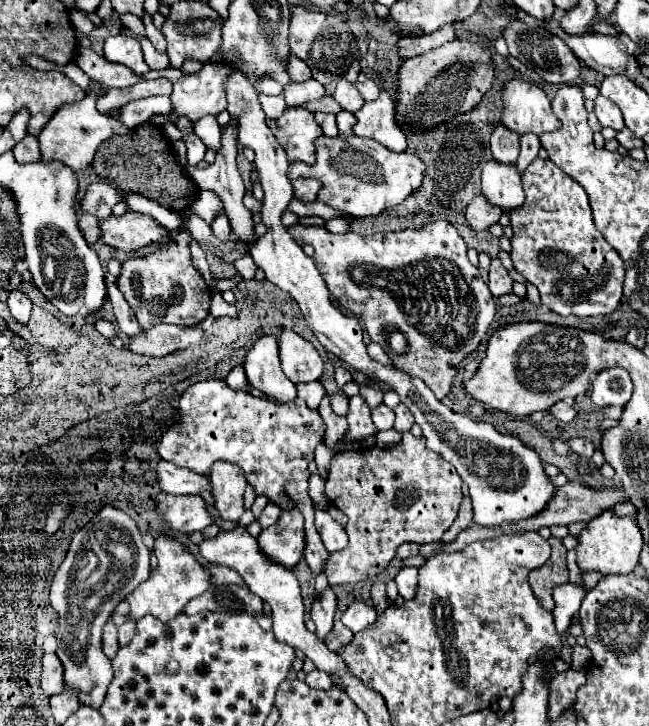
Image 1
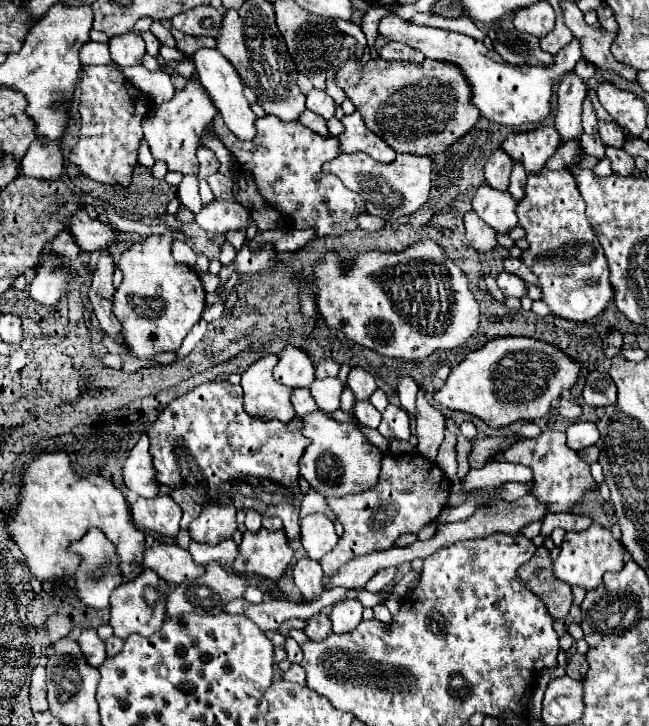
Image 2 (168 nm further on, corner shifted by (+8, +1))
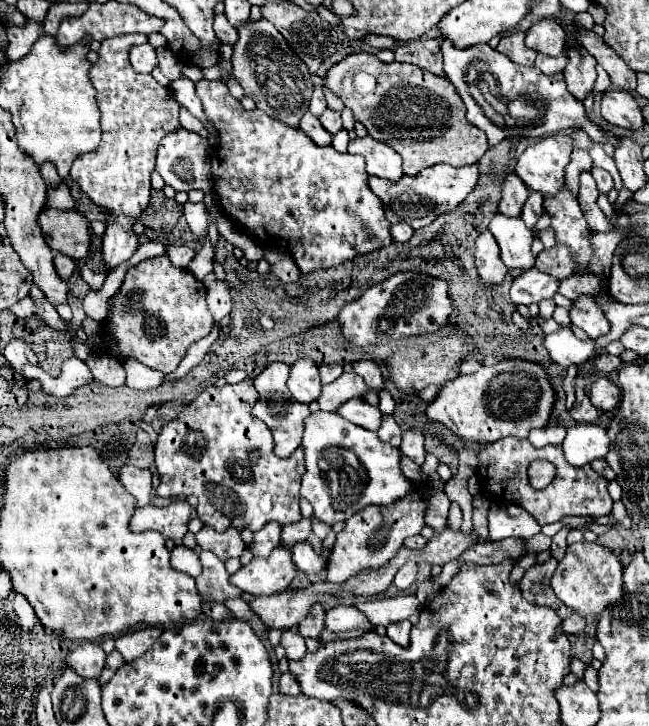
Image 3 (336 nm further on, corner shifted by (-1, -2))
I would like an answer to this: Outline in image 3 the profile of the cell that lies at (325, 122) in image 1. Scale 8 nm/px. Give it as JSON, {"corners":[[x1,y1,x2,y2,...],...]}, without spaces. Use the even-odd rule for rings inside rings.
{"corners":[[305,113,303,115,303,119,301,119,301,125,299,125,317,145,321,145,321,147,325,147,325,145,331,145,331,133,329,131,325,131,325,127,321,127,321,123,319,123,319,119,313,115,313,113]]}

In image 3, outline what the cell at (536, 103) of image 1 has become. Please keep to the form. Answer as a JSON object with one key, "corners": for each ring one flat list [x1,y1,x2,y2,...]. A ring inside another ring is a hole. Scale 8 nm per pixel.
{"corners":[[549,135,529,145,515,165,523,183,541,195,555,195,563,183,563,171,569,163,573,139,569,135]]}

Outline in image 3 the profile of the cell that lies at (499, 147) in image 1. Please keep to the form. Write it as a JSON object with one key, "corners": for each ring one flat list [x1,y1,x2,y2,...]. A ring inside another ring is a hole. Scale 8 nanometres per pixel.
{"corners":[[509,173,503,181,499,211,509,217,521,215,521,207,523,207,527,195,529,195,529,189,525,187,525,183,521,183,521,179,515,173]]}

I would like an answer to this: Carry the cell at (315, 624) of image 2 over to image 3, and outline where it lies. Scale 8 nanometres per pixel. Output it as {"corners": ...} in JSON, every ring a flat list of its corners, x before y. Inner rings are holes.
{"corners":[[315,605,309,615,299,623,297,631,303,637,311,637,311,639,321,639,321,633,325,631,325,609,321,605]]}

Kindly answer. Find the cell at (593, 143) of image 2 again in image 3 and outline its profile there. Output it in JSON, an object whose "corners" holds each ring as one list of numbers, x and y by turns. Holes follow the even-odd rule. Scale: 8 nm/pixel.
{"corners":[[591,167,591,175,595,177,597,187,599,187,601,193,609,193,609,191,611,191,611,187,613,187,613,179,611,179,609,171,605,171,605,169,601,169,601,167]]}

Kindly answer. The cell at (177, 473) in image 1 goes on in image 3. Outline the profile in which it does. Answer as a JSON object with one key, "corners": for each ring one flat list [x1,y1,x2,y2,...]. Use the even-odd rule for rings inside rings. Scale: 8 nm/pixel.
{"corners":[[123,465,119,473,119,481,125,485,125,489,137,499,139,507,145,507,151,503,151,471,139,469,135,465]]}

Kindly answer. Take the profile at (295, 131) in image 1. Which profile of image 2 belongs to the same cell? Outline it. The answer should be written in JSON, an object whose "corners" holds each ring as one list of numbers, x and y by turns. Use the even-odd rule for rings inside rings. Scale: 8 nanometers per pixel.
{"corners":[[216,114,212,120,214,132,234,156,234,160,244,168,264,198,264,202,276,210,280,216,286,216,296,230,314,228,316,238,342,236,346,232,358,230,356,218,366,212,364,200,352,190,348,190,340,178,322,172,322,164,334,160,342,154,338,138,322,138,296,122,282,122,276,116,264,116,256,122,254,140,238,140,222,122,222,116]]}

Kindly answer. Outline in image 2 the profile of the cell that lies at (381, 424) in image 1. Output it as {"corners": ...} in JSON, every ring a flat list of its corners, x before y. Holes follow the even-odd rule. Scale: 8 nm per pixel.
{"corners":[[356,400,352,414,356,416,356,420,358,420,362,426,368,426,368,428,378,428,378,424,380,424,380,420,382,420,382,414,380,414,370,402,360,402,360,400]]}

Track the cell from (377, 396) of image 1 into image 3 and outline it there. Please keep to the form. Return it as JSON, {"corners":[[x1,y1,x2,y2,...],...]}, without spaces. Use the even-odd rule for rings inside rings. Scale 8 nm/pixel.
{"corners":[[357,361,357,363,353,363,353,371,357,375,361,375,363,381,367,383,367,387,371,387,373,391,383,389,381,371,379,371,379,367,373,361]]}

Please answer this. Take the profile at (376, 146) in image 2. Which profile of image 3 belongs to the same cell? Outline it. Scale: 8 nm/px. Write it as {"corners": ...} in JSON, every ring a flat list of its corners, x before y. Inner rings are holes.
{"corners":[[371,135,353,137,349,141,349,153,359,153,365,157,367,173,389,181,397,181,403,175,401,157,385,143,379,143]]}

